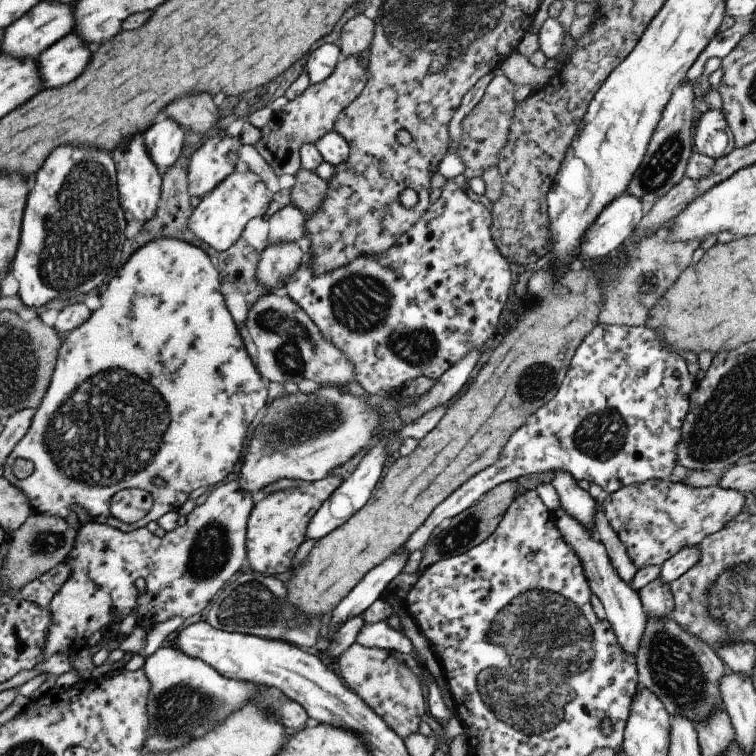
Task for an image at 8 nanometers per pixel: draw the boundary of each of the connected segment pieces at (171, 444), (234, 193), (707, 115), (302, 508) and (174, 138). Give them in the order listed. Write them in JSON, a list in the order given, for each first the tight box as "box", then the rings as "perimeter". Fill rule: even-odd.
[{"box":[1,237,267,533],"perimeter":[[[161,237],[147,241],[128,256],[128,259],[119,267],[115,276],[107,282],[105,291],[98,295],[99,302],[101,302],[99,308],[93,310],[91,316],[83,324],[60,337],[60,345],[46,393],[34,410],[27,432],[9,452],[8,462],[4,464],[1,472],[11,486],[25,495],[31,514],[59,517],[64,520],[65,516],[75,515],[71,511],[71,506],[77,504],[85,510],[85,514],[89,516],[90,520],[98,521],[101,524],[128,533],[133,529],[145,527],[150,520],[156,521],[165,512],[177,510],[188,498],[198,492],[207,490],[208,486],[219,484],[229,472],[235,471],[234,466],[237,458],[239,458],[241,446],[243,446],[245,430],[253,420],[253,416],[258,414],[263,406],[266,406],[267,389],[266,382],[260,374],[255,372],[252,360],[247,354],[241,337],[238,336],[237,327],[233,324],[232,316],[225,306],[220,293],[221,283],[217,277],[217,271],[207,254],[193,244],[175,237]],[[17,458],[31,460],[33,464],[33,473],[23,480],[17,479],[11,472],[11,465]],[[155,476],[159,476],[165,482],[162,487],[156,486],[151,481]],[[123,488],[146,490],[153,500],[152,508],[142,519],[134,523],[123,523],[109,513],[109,498]]]},{"box":[186,171,270,250],"perimeter":[[[250,171],[231,172],[215,188],[202,196],[186,220],[186,227],[215,250],[225,250],[241,237],[244,226],[253,218],[263,216],[270,202],[265,197],[265,184]]]},{"box":[693,109,734,159],"perimeter":[[[711,109],[702,113],[693,130],[694,152],[718,159],[734,149],[734,136],[721,109]]]},{"box":[246,474,340,578],"perimeter":[[[329,474],[317,482],[300,482],[296,489],[257,497],[246,522],[246,565],[252,571],[272,577],[283,578],[291,572],[291,558],[299,544],[305,540],[304,530],[309,519],[340,482],[339,478]]]},{"box":[142,118,185,169],"perimeter":[[[165,118],[155,122],[142,134],[146,151],[155,167],[163,166],[168,169],[180,155],[185,130],[180,124]]]}]

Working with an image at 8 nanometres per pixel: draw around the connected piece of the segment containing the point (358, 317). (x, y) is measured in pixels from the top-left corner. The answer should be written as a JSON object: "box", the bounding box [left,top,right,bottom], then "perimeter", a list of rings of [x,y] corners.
{"box":[284,178,513,396],"perimeter":[[[454,178],[447,179],[440,190],[439,197],[432,204],[429,203],[427,210],[417,222],[399,236],[397,242],[380,255],[361,255],[349,261],[347,266],[339,267],[331,272],[313,276],[310,269],[310,254],[304,255],[298,264],[297,272],[284,280],[287,296],[312,320],[318,328],[320,335],[329,341],[335,348],[340,349],[343,356],[352,364],[355,382],[358,382],[370,396],[389,396],[391,392],[401,389],[408,381],[417,377],[425,377],[435,381],[449,367],[453,366],[464,355],[473,349],[479,349],[482,344],[493,334],[497,326],[500,312],[504,308],[506,298],[512,292],[513,277],[509,272],[509,262],[497,252],[490,235],[491,219],[490,212],[481,203],[474,202],[467,197],[464,188],[455,183]]]}

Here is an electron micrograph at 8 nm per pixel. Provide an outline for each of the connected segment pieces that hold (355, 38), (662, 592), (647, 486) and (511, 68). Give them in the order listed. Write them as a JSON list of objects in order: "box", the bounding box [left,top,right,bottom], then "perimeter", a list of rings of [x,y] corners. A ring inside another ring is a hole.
[{"box":[337,14,375,58],"perimeter":[[[359,14],[341,26],[341,34],[337,40],[341,58],[349,55],[360,56],[359,54],[372,43],[374,23],[375,21]]]},{"box":[637,576,674,618],"perimeter":[[[659,576],[642,586],[637,592],[647,617],[659,618],[669,615],[674,607],[670,586]]]},{"box":[601,479,744,570],"perimeter":[[[655,479],[602,494],[601,502],[609,526],[639,570],[644,566],[660,567],[664,560],[683,547],[698,545],[705,536],[717,532],[741,512],[744,497],[740,492],[721,489],[717,485],[689,488],[683,483]]]},{"box":[499,51,555,89],"perimeter":[[[517,51],[511,52],[507,58],[504,58],[499,68],[516,87],[527,84],[533,89],[539,89],[549,83],[551,75],[555,71],[543,66],[540,68],[533,66],[526,56]]]}]

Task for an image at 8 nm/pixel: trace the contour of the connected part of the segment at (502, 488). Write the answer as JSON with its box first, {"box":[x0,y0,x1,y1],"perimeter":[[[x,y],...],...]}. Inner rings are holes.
{"box":[417,481,519,572],"perimeter":[[[505,481],[494,486],[480,498],[481,500],[457,513],[457,516],[442,522],[441,528],[435,528],[435,532],[431,531],[427,544],[421,550],[422,558],[418,562],[417,570],[420,572],[439,560],[459,556],[470,548],[477,546],[482,540],[485,540],[495,530],[497,524],[499,524],[505,509],[509,506],[513,497],[519,493],[516,492],[515,481]]]}

